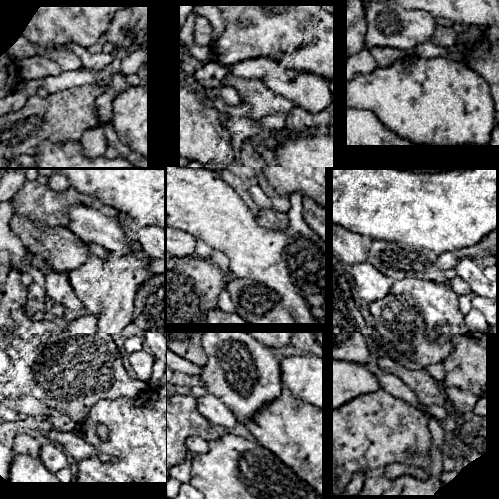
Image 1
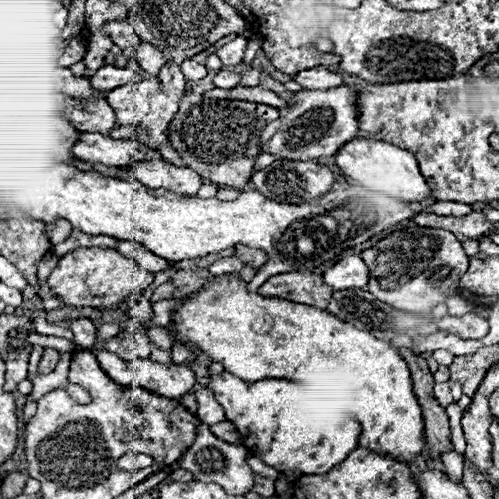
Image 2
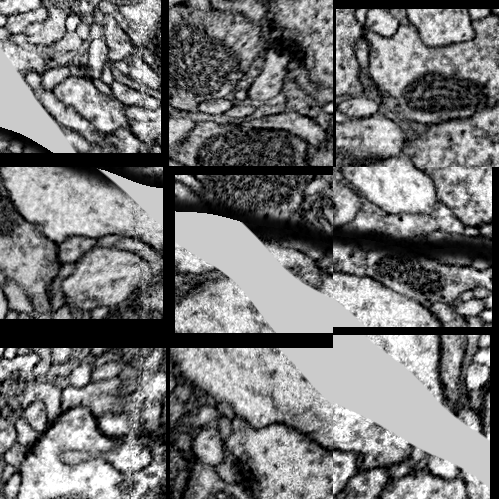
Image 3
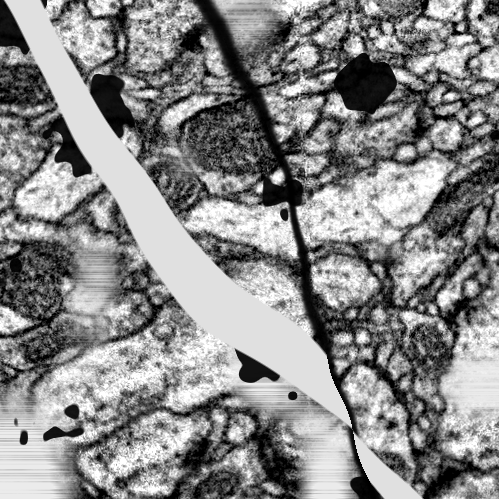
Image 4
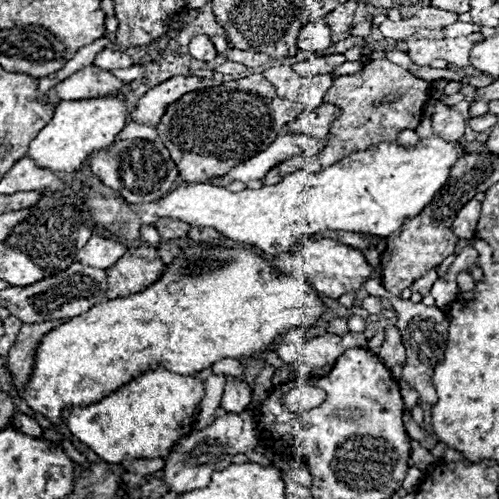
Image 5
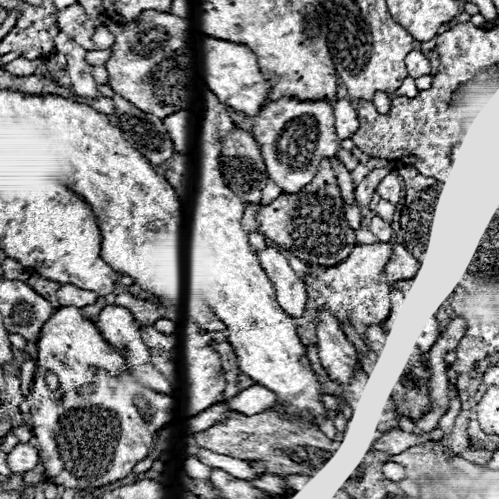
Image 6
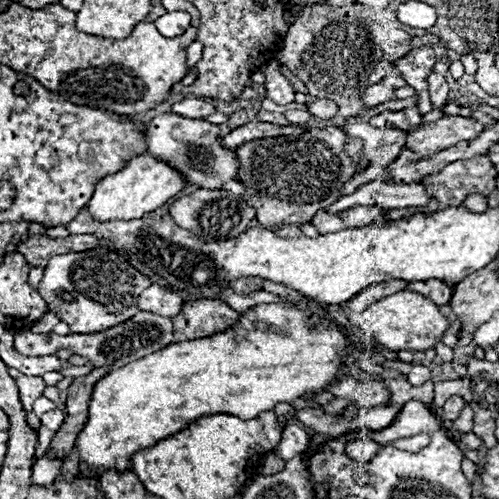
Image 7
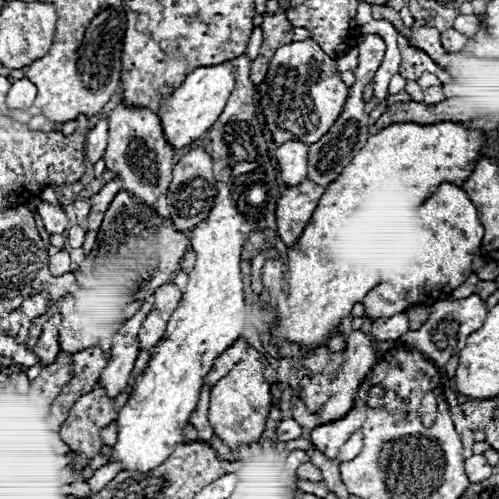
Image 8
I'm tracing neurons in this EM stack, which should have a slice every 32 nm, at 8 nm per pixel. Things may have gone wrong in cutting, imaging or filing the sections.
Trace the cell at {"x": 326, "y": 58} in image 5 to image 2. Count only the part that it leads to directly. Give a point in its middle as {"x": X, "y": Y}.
{"x": 106, "y": 79}

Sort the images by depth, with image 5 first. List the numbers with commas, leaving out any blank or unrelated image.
5, 4, 3, 7, 8, 2, 1, 6

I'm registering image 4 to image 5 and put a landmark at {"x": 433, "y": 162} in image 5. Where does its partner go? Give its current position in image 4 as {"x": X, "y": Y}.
{"x": 435, "y": 170}

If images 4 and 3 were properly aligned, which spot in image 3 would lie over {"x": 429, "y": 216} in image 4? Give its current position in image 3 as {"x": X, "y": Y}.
{"x": 16, "y": 214}

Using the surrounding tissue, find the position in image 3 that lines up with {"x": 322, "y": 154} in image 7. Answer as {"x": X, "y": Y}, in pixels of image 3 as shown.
{"x": 218, "y": 147}

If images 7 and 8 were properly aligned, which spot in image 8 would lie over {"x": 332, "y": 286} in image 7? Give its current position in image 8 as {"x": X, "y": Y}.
{"x": 226, "y": 323}

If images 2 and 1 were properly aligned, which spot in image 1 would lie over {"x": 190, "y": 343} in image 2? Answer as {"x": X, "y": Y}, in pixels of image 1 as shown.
{"x": 301, "y": 132}

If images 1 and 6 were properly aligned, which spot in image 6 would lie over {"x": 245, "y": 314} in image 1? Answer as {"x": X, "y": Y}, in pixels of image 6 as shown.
{"x": 262, "y": 167}

